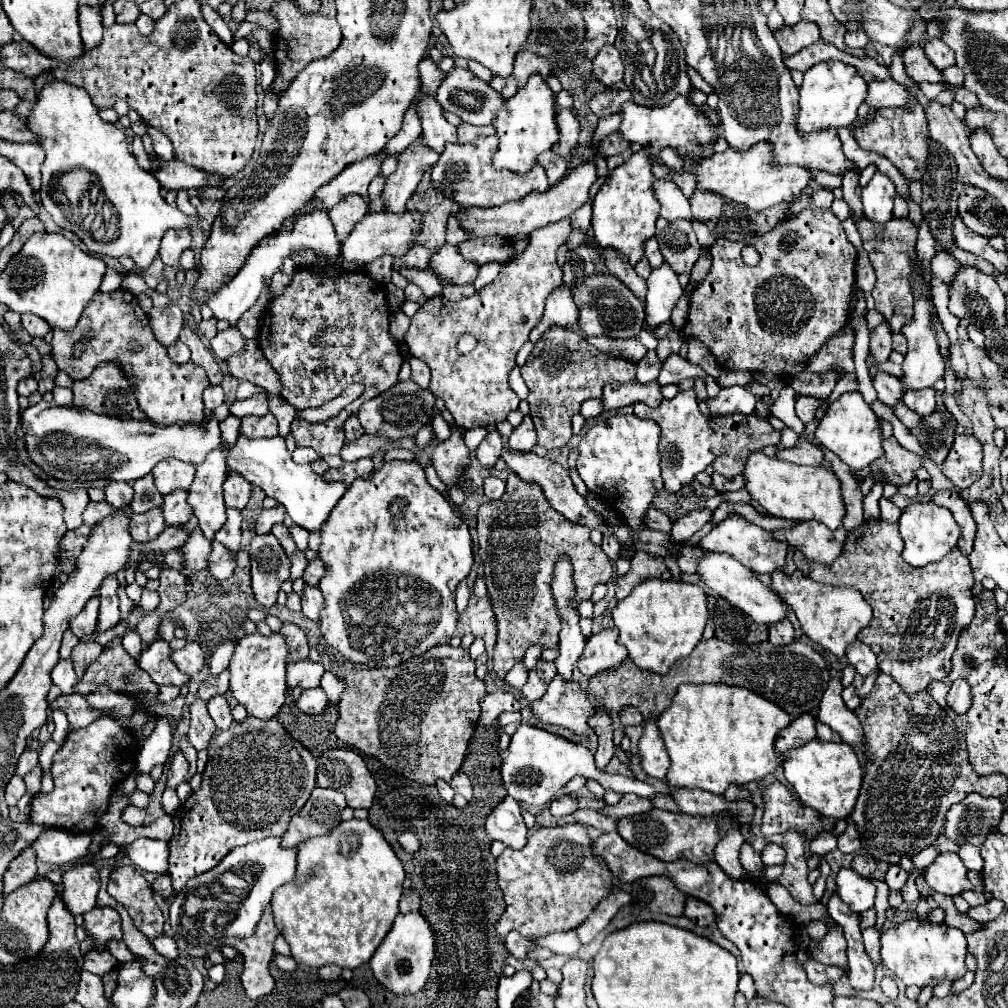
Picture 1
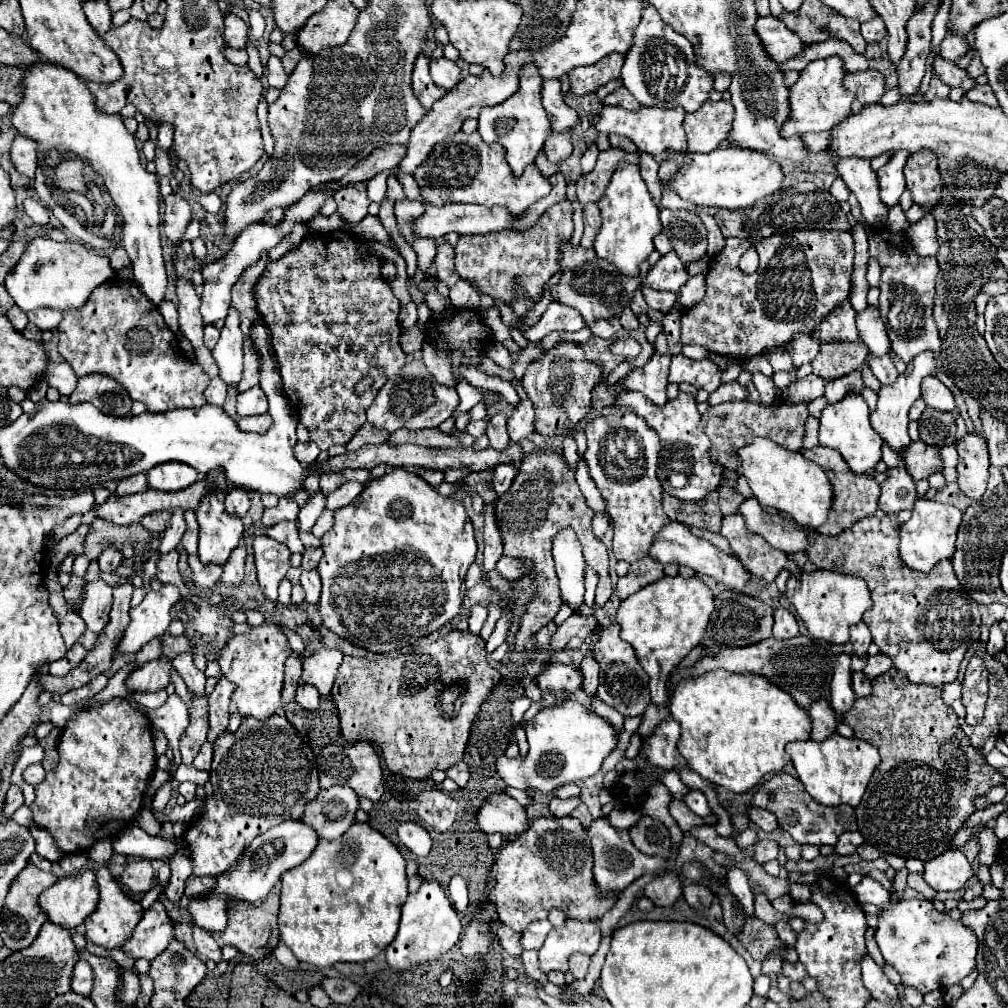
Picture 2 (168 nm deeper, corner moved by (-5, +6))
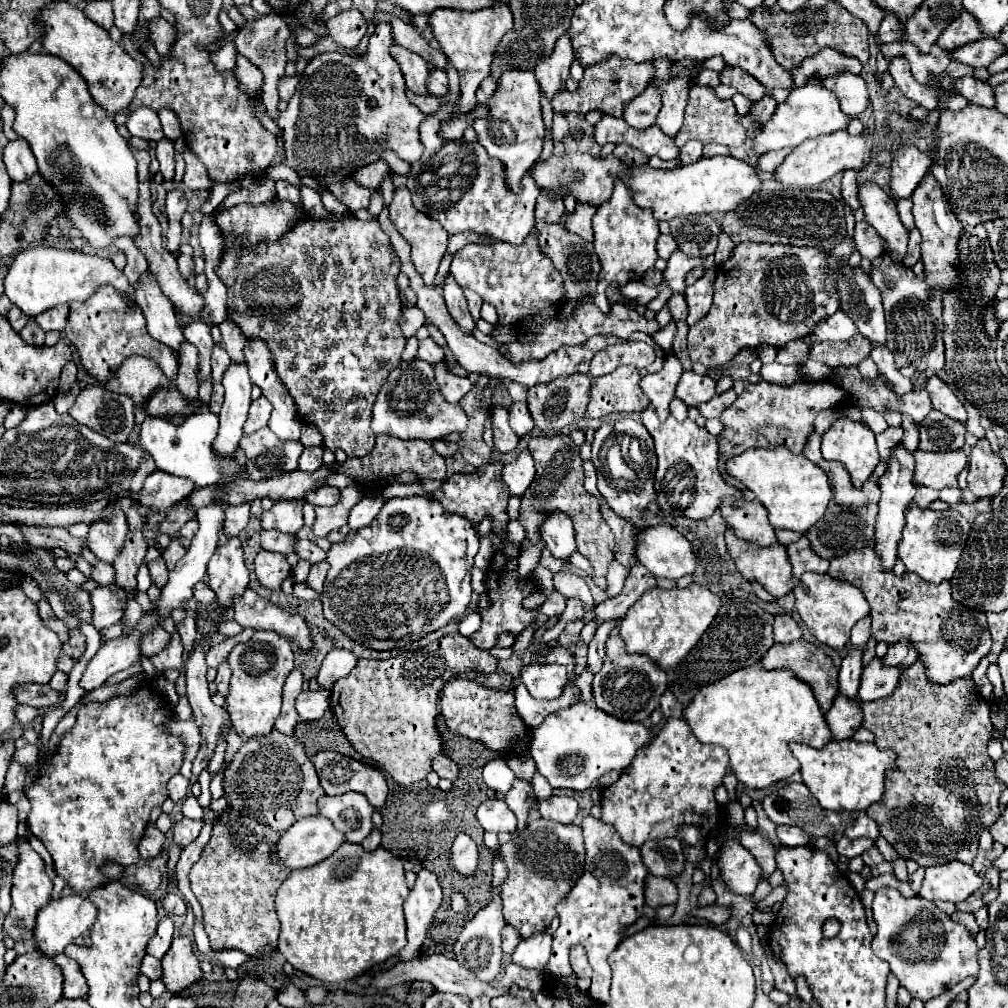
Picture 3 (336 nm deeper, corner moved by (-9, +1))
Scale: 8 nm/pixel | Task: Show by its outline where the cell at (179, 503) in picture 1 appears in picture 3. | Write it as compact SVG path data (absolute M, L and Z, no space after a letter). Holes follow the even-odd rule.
M172 538L170 540L170 544L168 544L168 548L164 548L164 552L162 552L162 558L166 560L166 566L168 568L174 568L174 564L182 558L186 554L186 550L184 550L184 546L180 544L180 538Z

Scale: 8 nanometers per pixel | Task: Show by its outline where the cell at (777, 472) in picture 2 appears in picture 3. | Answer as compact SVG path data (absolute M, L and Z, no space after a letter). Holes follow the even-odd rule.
M784 446L774 450L766 448L750 448L726 462L726 470L730 476L740 480L748 490L756 494L756 498L766 506L770 524L778 528L788 528L794 532L808 532L812 524L816 524L832 498L832 488L828 484L826 472L812 464L806 456L794 454Z

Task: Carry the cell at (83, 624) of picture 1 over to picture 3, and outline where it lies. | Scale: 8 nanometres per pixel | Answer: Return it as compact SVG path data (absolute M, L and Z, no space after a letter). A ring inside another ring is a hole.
M116 584L94 588L90 592L90 600L92 600L92 626L98 630L110 628L124 616L126 598L122 596L122 590L116 588Z

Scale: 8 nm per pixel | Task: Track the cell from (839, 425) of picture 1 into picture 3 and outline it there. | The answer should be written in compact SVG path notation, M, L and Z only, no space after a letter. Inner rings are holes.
M850 418L836 420L822 434L822 456L826 460L842 462L856 488L870 478L880 462L874 432L862 422Z

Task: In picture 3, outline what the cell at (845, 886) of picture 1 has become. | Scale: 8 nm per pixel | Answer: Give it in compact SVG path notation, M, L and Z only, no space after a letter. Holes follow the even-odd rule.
M880 888L874 894L872 912L874 912L874 922L878 924L878 932L872 940L872 950L878 958L882 958L890 964L890 970L900 980L900 986L904 986L912 998L928 1002L930 998L944 994L946 990L950 990L964 978L978 974L978 958L976 958L978 944L976 944L972 932L966 926L952 922L948 914L944 914L940 908L934 906L934 902L928 902L918 896L902 898L900 892L894 888Z

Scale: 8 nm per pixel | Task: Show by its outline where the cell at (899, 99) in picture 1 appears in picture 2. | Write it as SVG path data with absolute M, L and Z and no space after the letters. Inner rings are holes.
M866 69L860 73L846 73L846 79L842 85L848 91L852 91L862 105L878 103L886 91L884 89L884 75L874 69Z

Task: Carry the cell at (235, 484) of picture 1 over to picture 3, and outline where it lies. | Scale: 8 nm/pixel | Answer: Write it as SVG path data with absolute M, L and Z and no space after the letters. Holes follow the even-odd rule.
M240 504L240 506L230 506L226 508L226 520L224 520L224 532L226 536L238 536L240 530L246 528L250 518L250 504Z

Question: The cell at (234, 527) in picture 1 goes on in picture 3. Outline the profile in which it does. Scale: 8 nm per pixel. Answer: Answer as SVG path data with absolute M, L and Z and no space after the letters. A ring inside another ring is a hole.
M246 588L242 596L234 600L234 620L242 628L274 630L282 636L294 638L302 650L310 650L310 630L302 616L288 614L280 606L260 598L252 588Z

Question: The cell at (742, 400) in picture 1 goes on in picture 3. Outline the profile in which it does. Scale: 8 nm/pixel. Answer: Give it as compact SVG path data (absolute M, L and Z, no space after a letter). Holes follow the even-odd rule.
M726 390L724 394L716 394L710 402L700 404L698 410L700 410L700 414L702 414L704 418L718 418L720 412L722 412L724 408L728 408L734 400L736 400L736 392L734 392L734 390Z

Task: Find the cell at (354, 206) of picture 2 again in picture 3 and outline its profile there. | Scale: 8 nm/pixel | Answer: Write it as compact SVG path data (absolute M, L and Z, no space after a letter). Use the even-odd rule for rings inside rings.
M344 178L342 182L328 186L328 190L342 204L346 204L350 212L356 212L360 208L368 208L368 204L370 204L370 190L364 188L364 186L360 186L360 184L354 184L350 178Z

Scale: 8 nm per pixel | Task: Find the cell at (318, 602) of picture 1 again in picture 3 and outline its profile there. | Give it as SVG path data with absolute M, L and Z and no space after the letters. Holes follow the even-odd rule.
M320 562L320 564L314 564L310 568L310 574L308 574L308 580L306 584L316 590L318 594L322 594L322 584L324 584L324 578L326 578L326 570L328 570L328 564L326 562Z

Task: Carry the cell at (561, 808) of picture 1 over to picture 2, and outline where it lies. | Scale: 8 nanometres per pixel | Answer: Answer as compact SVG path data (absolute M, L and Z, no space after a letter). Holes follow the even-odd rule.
M570 797L570 799L552 799L548 803L548 809L552 815L556 817L564 817L564 815L570 815L578 805L580 805L580 797Z

